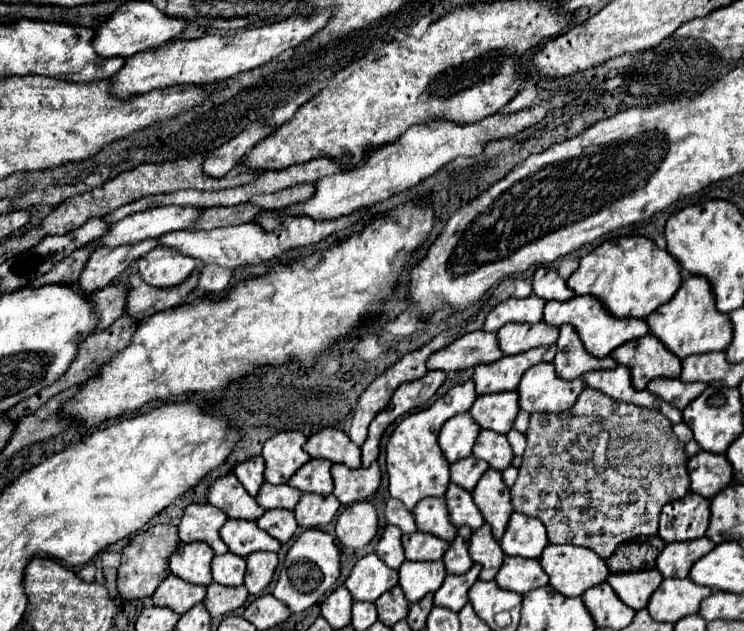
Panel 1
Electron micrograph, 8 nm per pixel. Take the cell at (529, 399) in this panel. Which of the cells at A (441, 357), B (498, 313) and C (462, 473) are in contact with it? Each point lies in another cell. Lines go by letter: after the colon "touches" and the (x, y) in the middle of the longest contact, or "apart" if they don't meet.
A: apart
B: apart
C: apart

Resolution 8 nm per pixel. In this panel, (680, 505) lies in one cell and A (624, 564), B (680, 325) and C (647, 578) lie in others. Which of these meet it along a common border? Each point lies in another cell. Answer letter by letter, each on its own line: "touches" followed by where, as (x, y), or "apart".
A: touches (661, 538)
B: apart
C: apart

